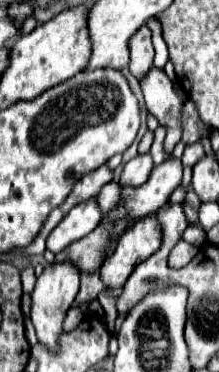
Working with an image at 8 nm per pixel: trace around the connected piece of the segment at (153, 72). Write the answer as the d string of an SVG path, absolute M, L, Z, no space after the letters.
M151 66L151 70L143 76L141 90L145 96L147 110L153 116L157 116L161 126L167 128L163 148L167 154L171 154L175 144L181 140L181 106L185 98L179 98L165 70L155 68L155 66Z

